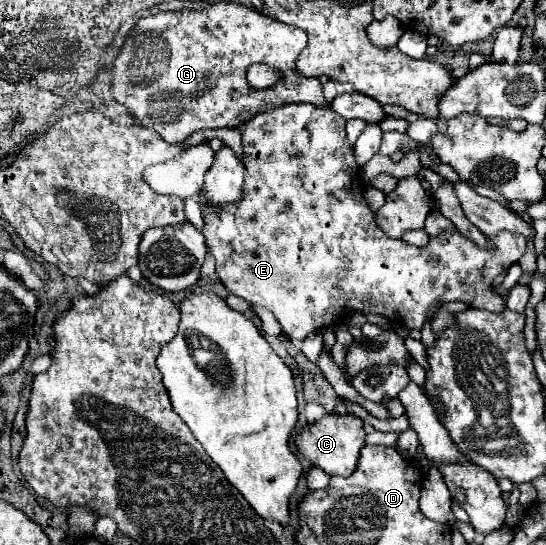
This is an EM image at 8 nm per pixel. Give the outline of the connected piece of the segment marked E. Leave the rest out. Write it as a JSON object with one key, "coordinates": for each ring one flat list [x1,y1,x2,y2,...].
{"coordinates":[[312,103,274,107,246,121,242,129,246,165,244,199,230,203,224,211,212,211,200,199,206,221,202,233,210,253,216,257,216,273,224,287,250,305,272,311,284,335,300,341,322,327,341,323,349,312,378,313,400,321,408,329,422,331,432,305,464,301,470,307,492,313,504,311,504,297,492,291,492,281,526,253,524,239,512,233,496,235,492,237,496,251,474,247,458,231,442,231,438,237,430,237,424,249,412,247,402,239,388,239,376,227,374,213,364,197,360,167,346,139,344,123,346,119,336,115,332,107,316,107]]}

